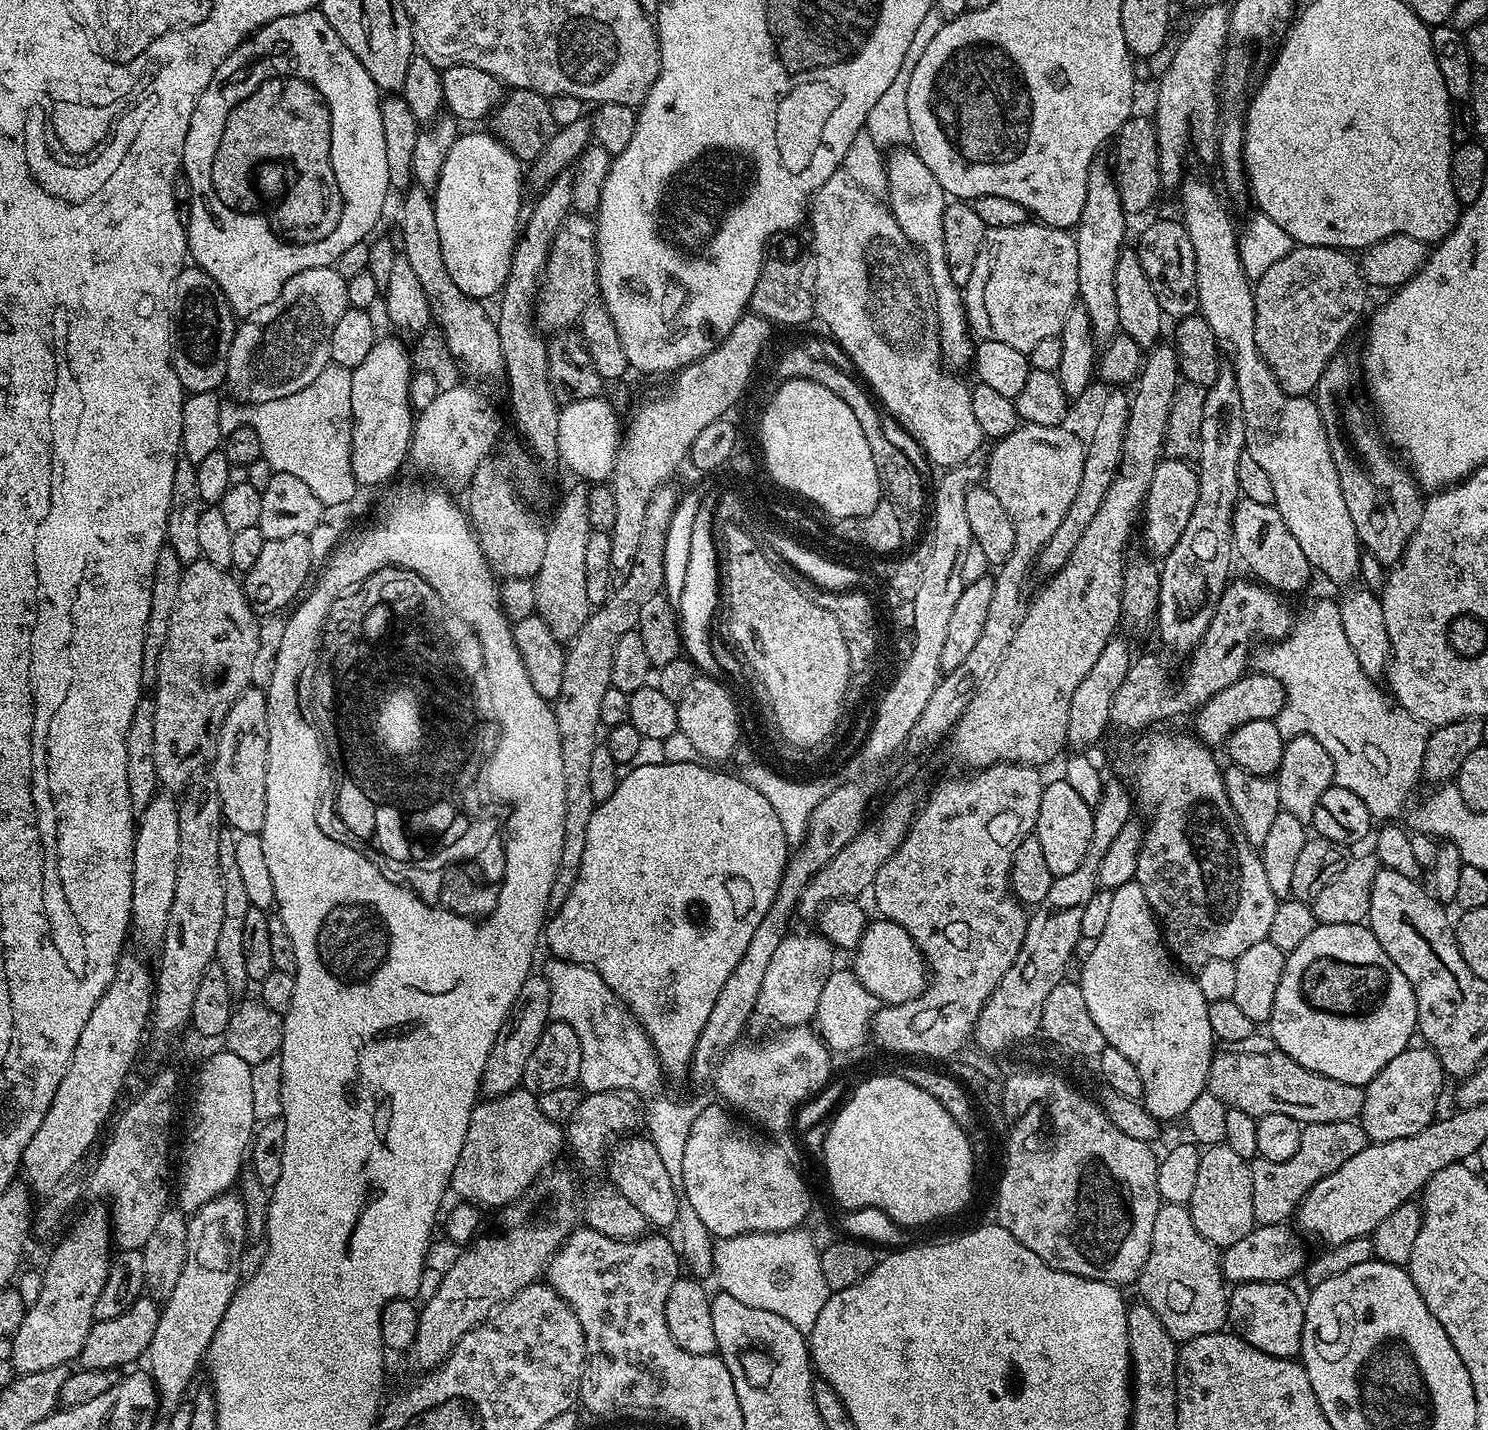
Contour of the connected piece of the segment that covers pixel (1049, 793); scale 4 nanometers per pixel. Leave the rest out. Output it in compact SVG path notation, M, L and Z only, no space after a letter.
M1063 778L1049 779L1040 795L1038 818L1034 835L1042 842L1042 850L1046 857L1046 866L1050 866L1052 877L1070 874L1078 866L1082 866L1082 858L1086 856L1086 846L1090 846L1092 833L1093 805L1082 802L1082 797L1074 791L1074 786Z

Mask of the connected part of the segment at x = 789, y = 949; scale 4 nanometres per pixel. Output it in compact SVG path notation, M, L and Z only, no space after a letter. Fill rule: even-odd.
M800 932L797 936L789 934L782 938L782 942L778 942L778 950L774 950L762 978L762 990L751 1018L753 1025L783 1030L807 1025L815 1017L822 988L834 971L834 949L828 939L812 932Z

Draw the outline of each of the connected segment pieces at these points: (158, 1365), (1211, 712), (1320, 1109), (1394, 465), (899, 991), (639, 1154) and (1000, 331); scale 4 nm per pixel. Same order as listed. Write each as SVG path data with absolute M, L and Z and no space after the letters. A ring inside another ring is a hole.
M239 1195L214 1198L188 1216L186 1262L170 1298L163 1301L158 1326L154 1326L154 1338L150 1338L146 1353L146 1368L156 1384L159 1407L163 1411L165 1408L165 1413L170 1414L181 1404L196 1371L201 1371L214 1330L218 1330L230 1298L234 1298L242 1283L240 1259L244 1256L244 1243L249 1240L246 1206Z
M1249 671L1240 676L1238 682L1230 682L1230 686L1226 686L1226 690L1218 690L1218 694L1214 694L1214 698L1210 698L1202 707L1196 709L1194 735L1202 744L1223 745L1227 741L1228 735L1246 722L1275 720L1284 705L1284 697L1284 687L1282 682L1278 682L1278 678L1270 678L1270 674L1265 672Z
M1268 1034L1220 1044L1212 1053L1207 1091L1229 1108L1246 1110L1251 1116L1290 1114L1290 1118L1300 1121L1301 1125L1356 1120L1364 1105L1361 1085L1338 1082L1314 1070L1306 1070L1306 1066L1298 1066Z
M1344 355L1333 356L1322 378L1318 378L1314 403L1324 423L1334 470L1338 470L1338 482L1342 482L1342 498L1346 498L1346 510L1350 510L1360 543L1380 564L1395 566L1404 557L1418 522L1422 522L1425 497L1411 471L1392 457L1393 449L1386 443L1369 405L1352 396L1352 391L1361 387L1362 372L1357 361L1355 364Z
M876 918L869 923L860 935L860 944L854 949L856 966L854 973L862 984L881 1005L910 1002L924 993L930 983L930 973L924 963L924 955L919 944L915 944L910 934L894 922Z
M628 1136L619 1142L610 1154L609 1181L615 1185L620 1193L624 1194L643 1216L648 1218L649 1223L657 1229L672 1225L679 1219L679 1206L681 1203L678 1189L673 1184L673 1179L665 1169L662 1158L658 1155L657 1148L647 1137Z
M1039 222L987 229L974 274L962 291L968 326L980 340L1006 342L1014 350L1030 353L1037 342L1059 336L1066 314L1077 307L1080 291L1075 235Z

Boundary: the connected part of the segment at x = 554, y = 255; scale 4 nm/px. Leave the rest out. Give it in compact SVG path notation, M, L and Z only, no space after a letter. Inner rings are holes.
M569 214L548 255L544 279L540 281L535 323L548 334L571 329L579 321L582 310L597 299L599 290L596 221L590 216Z

